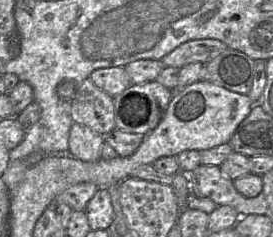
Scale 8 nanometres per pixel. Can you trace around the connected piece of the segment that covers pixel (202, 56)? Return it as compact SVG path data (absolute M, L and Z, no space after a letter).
M196 39L187 41L161 59L164 67L178 69L194 62L206 64L227 49L218 39Z

